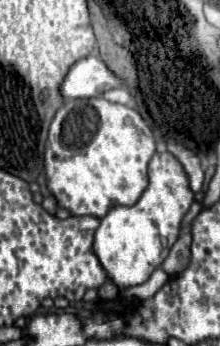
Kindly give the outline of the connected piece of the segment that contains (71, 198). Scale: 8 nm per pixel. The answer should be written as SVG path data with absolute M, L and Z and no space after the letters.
M105 98L65 100L57 110L45 144L47 188L71 216L101 218L111 206L133 206L148 185L148 165L156 142L141 114Z

